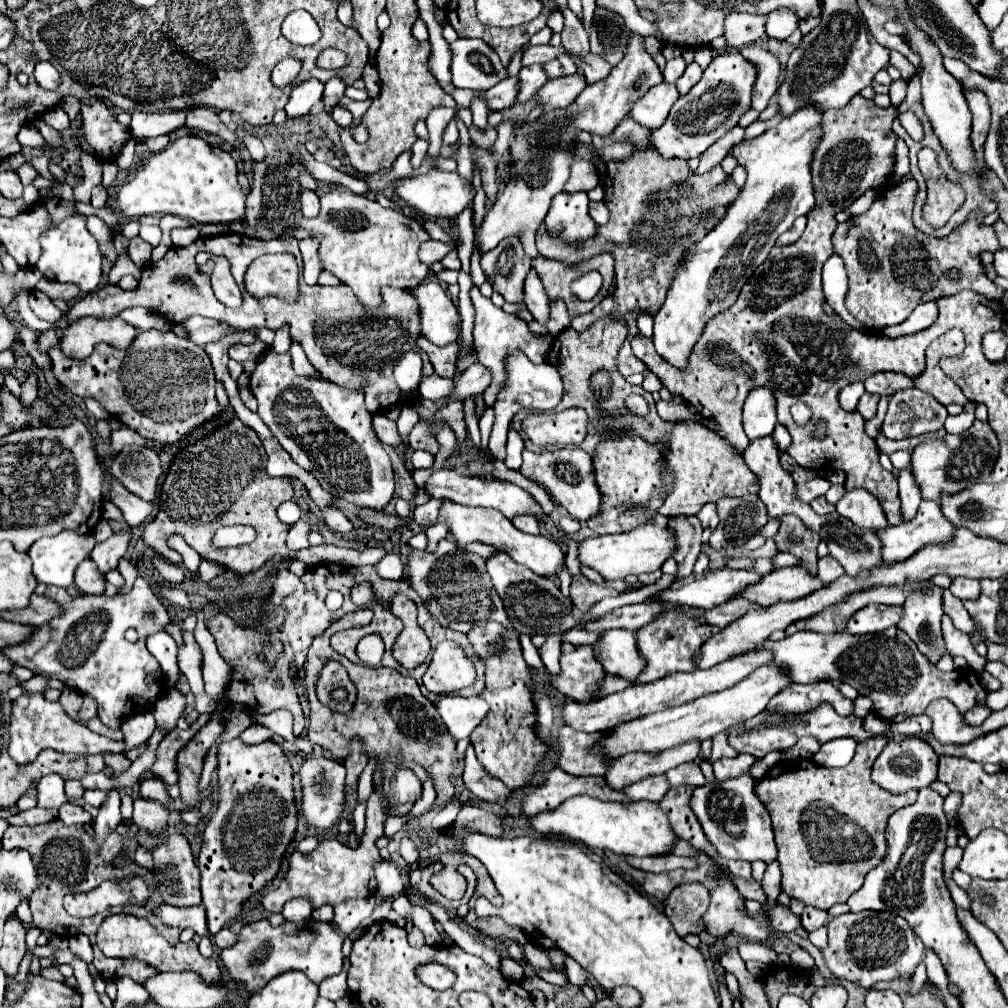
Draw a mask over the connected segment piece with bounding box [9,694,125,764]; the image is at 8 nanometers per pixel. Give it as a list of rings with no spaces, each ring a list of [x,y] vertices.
[[[31,694],[31,696],[21,696],[13,702],[13,716],[11,716],[11,740],[9,740],[9,754],[13,760],[19,764],[33,762],[37,754],[45,748],[65,752],[65,754],[105,754],[105,752],[115,752],[123,754],[125,752],[125,742],[123,740],[111,740],[101,734],[91,732],[87,726],[73,722],[63,706],[57,706],[55,702],[47,702],[41,694]]]

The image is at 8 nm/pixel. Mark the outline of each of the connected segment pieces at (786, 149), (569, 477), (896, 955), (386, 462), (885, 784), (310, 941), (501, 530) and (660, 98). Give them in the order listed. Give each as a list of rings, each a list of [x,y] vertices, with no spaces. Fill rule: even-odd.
[[[803,106],[773,128],[731,150],[747,172],[747,184],[723,220],[685,254],[667,300],[655,316],[653,344],[657,354],[671,366],[687,366],[705,324],[735,304],[741,288],[753,276],[753,270],[765,262],[775,240],[793,226],[795,218],[805,216],[813,208],[811,162],[823,134],[821,122],[823,112],[819,108]]]
[[[559,448],[541,454],[523,450],[523,466],[519,472],[525,478],[545,484],[573,518],[589,520],[597,514],[597,506],[601,504],[601,492],[597,492],[597,484],[593,480],[593,458],[581,448]]]
[[[847,912],[831,918],[827,924],[829,946],[823,950],[827,968],[837,976],[851,980],[863,988],[873,988],[875,982],[889,980],[909,980],[913,970],[923,960],[923,942],[913,932],[913,928],[897,914],[891,912]]]
[[[267,350],[265,356],[261,356],[255,372],[251,374],[249,388],[259,402],[257,414],[269,426],[273,438],[303,470],[311,472],[327,492],[355,506],[387,506],[395,488],[391,460],[371,426],[373,416],[365,408],[363,392],[349,392],[329,380],[301,380],[301,376],[295,376],[291,368],[289,354],[275,354],[273,350]]]
[[[921,736],[903,740],[903,742],[889,742],[879,754],[879,758],[875,760],[871,778],[875,780],[875,784],[879,784],[881,788],[893,794],[901,794],[911,788],[921,790],[937,778],[937,762],[939,762],[939,756],[933,752],[933,748],[929,748],[929,744],[925,744]]]
[[[375,896],[369,898],[355,898],[347,902],[339,902],[335,908],[335,918],[331,922],[315,922],[305,920],[303,922],[283,922],[281,926],[273,928],[267,920],[257,920],[251,924],[245,924],[239,932],[239,940],[235,946],[221,950],[221,962],[227,970],[227,974],[239,974],[239,982],[247,988],[247,992],[261,990],[267,982],[277,978],[283,972],[299,970],[303,972],[311,982],[319,984],[321,980],[335,976],[343,968],[343,938],[347,938],[365,918],[371,916],[377,900]]]
[[[443,500],[439,514],[449,528],[449,534],[455,538],[455,542],[459,546],[467,546],[471,542],[489,544],[501,552],[507,552],[517,564],[527,566],[529,570],[533,570],[539,576],[555,576],[559,564],[565,560],[559,544],[555,544],[551,538],[533,536],[533,534],[525,534],[525,532],[517,530],[511,524],[511,520],[507,520],[501,512],[497,512],[493,508],[471,508],[471,506],[451,502],[451,500]]]
[[[659,84],[653,86],[635,106],[633,106],[633,120],[637,120],[639,124],[647,126],[647,128],[659,128],[665,120],[667,114],[671,110],[671,106],[677,102],[679,92],[675,88],[675,84]]]

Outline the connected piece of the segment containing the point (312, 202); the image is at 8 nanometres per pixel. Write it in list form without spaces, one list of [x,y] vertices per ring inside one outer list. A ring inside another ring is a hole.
[[[311,190],[301,192],[301,214],[305,218],[317,218],[319,216],[319,196]]]

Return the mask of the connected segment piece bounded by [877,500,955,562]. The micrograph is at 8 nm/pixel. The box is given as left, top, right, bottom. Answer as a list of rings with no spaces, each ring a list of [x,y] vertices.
[[[921,502],[917,516],[911,522],[877,530],[883,542],[885,562],[903,562],[917,554],[927,544],[947,544],[953,540],[955,526],[945,520],[937,502]]]

